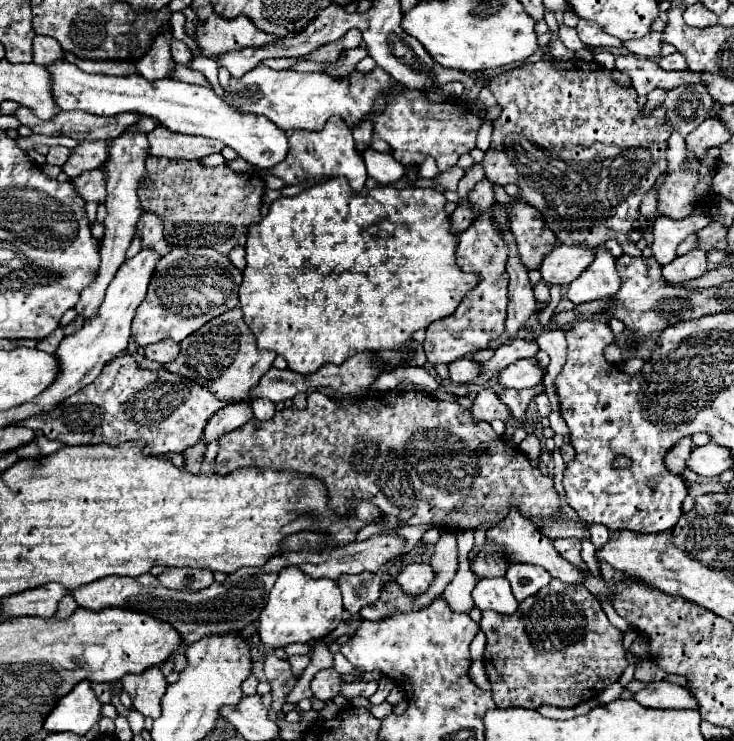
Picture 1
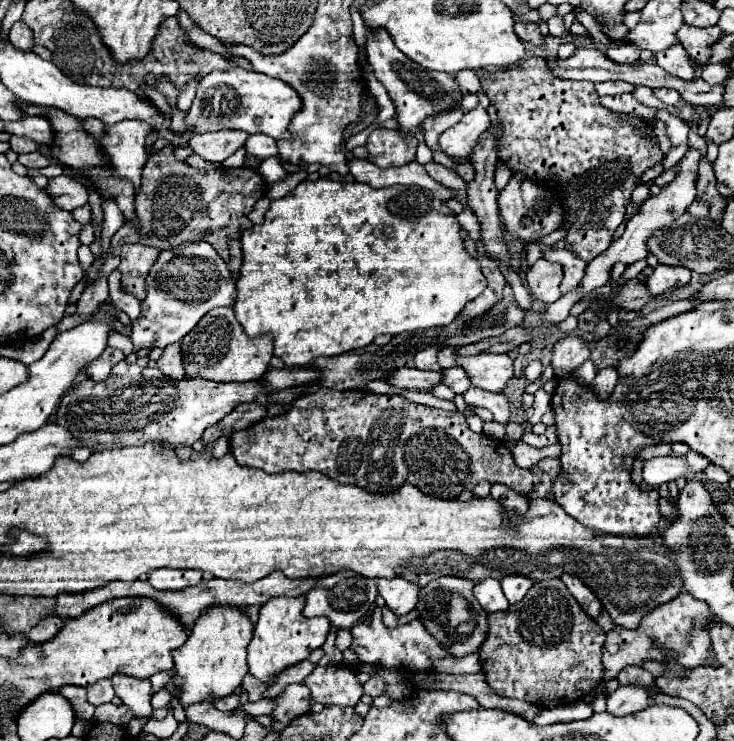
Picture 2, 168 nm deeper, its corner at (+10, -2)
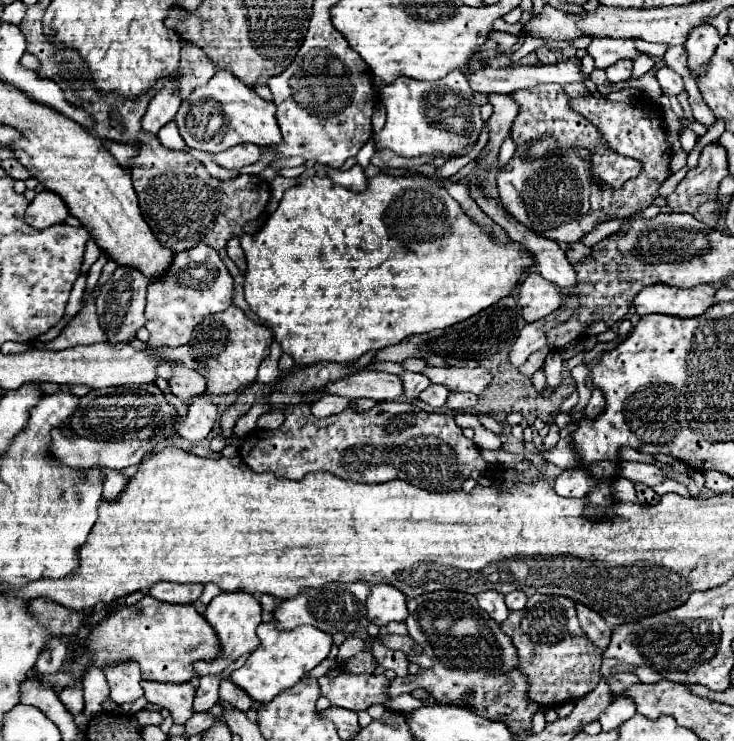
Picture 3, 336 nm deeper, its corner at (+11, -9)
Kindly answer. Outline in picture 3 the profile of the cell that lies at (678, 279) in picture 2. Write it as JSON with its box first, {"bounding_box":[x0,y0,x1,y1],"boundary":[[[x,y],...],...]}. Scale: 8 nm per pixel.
{"bounding_box":[633,286,715,318],"boundary":[[[647,286],[633,300],[635,312],[645,314],[667,314],[677,318],[701,316],[715,302],[715,286],[695,286],[689,290],[677,290],[675,286]]]}

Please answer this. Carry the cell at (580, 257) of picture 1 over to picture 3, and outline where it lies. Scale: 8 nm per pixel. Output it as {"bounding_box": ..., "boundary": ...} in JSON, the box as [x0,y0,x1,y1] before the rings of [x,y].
{"bounding_box":[519,272,561,322],"boundary":[[[531,272],[519,286],[519,304],[525,322],[535,322],[559,310],[561,292],[557,286],[541,278],[541,274]]]}

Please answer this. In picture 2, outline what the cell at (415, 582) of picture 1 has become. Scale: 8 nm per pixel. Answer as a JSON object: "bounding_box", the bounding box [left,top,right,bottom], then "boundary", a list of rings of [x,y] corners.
{"bounding_box":[378,577,420,615],"boundary":[[[404,577],[378,579],[378,593],[384,597],[386,605],[398,615],[410,613],[416,607],[418,591],[420,591],[420,585]]]}

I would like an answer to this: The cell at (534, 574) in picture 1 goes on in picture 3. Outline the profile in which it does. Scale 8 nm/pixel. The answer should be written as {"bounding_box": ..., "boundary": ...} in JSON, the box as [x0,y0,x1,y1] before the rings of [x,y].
{"bounding_box":[505,590,527,610],"boundary":[[[515,590],[515,592],[509,592],[505,596],[505,602],[507,602],[507,608],[509,610],[523,610],[525,608],[525,602],[527,602],[527,596],[525,596],[525,592]]]}

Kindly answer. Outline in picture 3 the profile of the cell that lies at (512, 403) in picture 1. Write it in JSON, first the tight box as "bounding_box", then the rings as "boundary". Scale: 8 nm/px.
{"bounding_box":[445,394,477,412],"boundary":[[[449,394],[445,408],[449,408],[451,412],[459,412],[459,410],[467,410],[475,404],[477,404],[477,396],[473,396],[473,394]]]}

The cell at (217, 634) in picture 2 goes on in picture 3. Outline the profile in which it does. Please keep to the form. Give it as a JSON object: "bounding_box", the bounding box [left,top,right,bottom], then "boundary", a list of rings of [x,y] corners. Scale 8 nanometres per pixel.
{"bounding_box":[195,590,261,676],"boundary":[[[237,590],[237,592],[221,592],[217,598],[213,598],[213,602],[205,608],[205,618],[207,622],[213,626],[213,630],[219,636],[221,642],[221,658],[211,660],[211,662],[195,662],[195,670],[201,676],[205,674],[221,674],[231,662],[235,662],[241,654],[251,654],[257,648],[257,626],[261,624],[261,604],[257,600],[257,596],[245,592],[245,590]]]}

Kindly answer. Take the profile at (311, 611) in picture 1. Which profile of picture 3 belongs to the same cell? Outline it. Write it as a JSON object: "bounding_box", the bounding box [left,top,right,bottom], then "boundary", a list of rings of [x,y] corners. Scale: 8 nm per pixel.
{"bounding_box":[229,622,331,702],"boundary":[[[261,622],[257,628],[259,648],[249,656],[243,668],[229,676],[229,680],[247,692],[257,702],[271,702],[281,690],[295,686],[309,670],[321,664],[331,650],[331,636],[321,634],[321,630],[313,630],[313,626],[299,626],[297,630],[277,632],[275,622]]]}

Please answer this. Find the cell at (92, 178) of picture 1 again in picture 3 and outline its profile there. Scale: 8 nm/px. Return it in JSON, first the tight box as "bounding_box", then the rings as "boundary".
{"bounding_box":[25,190,69,228],"boundary":[[[43,190],[27,206],[25,222],[31,228],[47,228],[47,226],[65,222],[67,216],[69,216],[69,210],[67,210],[65,202],[57,194],[51,194],[49,190]]]}

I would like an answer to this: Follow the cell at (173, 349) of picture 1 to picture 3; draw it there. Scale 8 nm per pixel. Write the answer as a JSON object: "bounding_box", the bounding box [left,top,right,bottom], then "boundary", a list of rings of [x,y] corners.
{"bounding_box":[171,370,205,398],"boundary":[[[173,370],[175,376],[171,380],[171,392],[179,398],[193,398],[205,392],[205,378],[195,370]]]}

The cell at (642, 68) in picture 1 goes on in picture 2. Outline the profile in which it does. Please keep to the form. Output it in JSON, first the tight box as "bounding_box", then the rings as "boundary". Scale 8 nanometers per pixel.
{"bounding_box":[596,81,636,95],"boundary":[[[602,81],[596,85],[598,95],[618,95],[618,93],[632,93],[636,85],[630,85],[626,81]]]}

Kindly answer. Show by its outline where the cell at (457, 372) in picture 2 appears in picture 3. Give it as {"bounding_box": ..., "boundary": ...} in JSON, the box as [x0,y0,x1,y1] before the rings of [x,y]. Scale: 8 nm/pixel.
{"bounding_box":[419,386,449,408],"boundary":[[[429,386],[419,394],[419,400],[433,406],[433,408],[441,408],[445,404],[445,398],[449,396],[449,390],[445,390],[445,386]]]}

